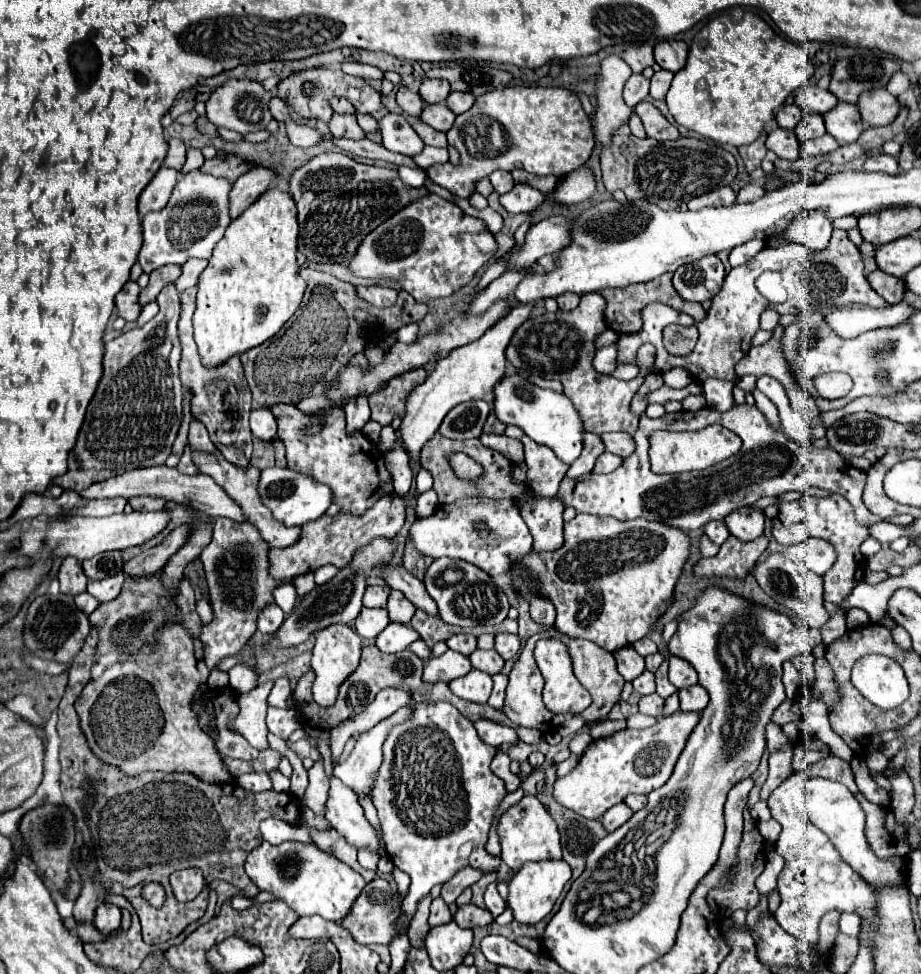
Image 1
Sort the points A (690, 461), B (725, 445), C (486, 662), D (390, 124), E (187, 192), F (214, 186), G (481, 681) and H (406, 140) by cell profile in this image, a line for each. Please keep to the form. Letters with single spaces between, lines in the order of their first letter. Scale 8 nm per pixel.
A B
C
D H
E F
G

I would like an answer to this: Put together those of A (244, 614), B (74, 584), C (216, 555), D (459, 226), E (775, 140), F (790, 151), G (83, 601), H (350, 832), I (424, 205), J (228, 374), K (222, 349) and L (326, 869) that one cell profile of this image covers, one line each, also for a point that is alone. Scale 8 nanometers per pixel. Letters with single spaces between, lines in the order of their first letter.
A C
B
D I
E F
G
H
J
K
L

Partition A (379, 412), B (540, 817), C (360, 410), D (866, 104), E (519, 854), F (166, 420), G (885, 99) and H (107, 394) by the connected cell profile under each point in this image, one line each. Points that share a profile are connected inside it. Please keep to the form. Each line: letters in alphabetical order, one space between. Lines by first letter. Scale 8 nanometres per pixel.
A
B E
C
D G
F H

